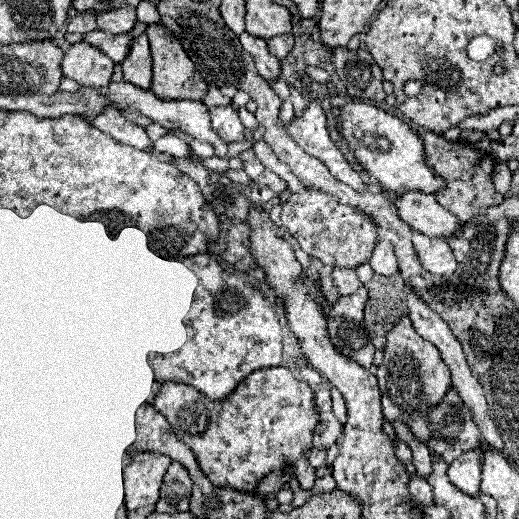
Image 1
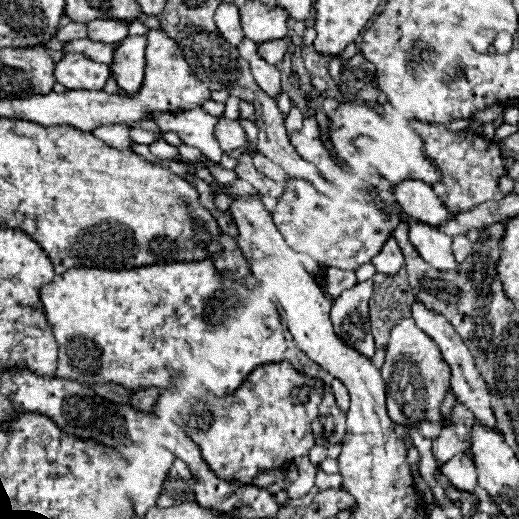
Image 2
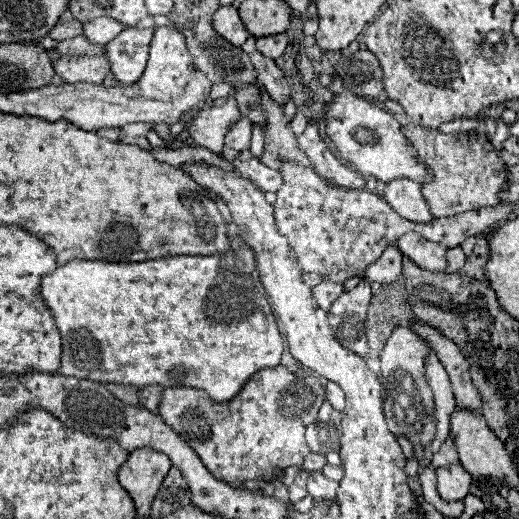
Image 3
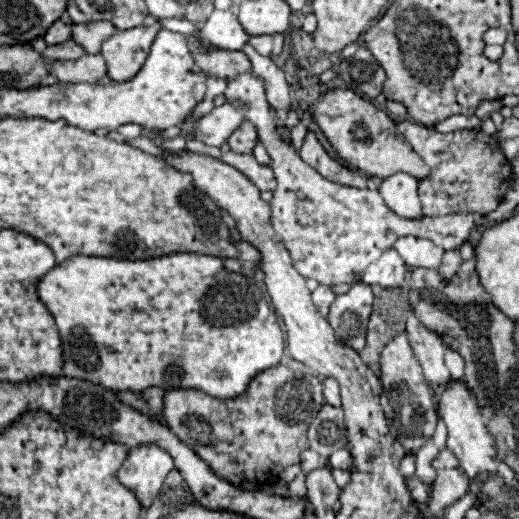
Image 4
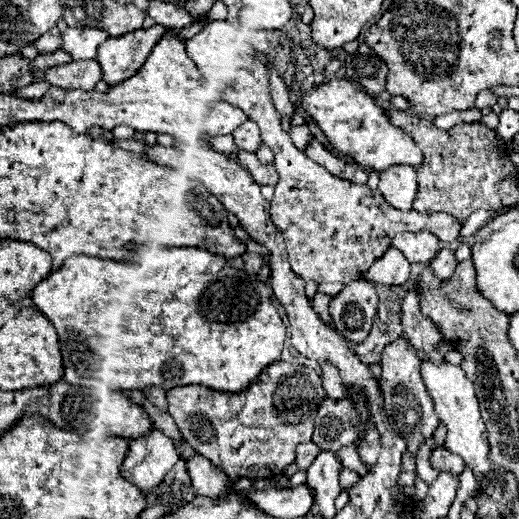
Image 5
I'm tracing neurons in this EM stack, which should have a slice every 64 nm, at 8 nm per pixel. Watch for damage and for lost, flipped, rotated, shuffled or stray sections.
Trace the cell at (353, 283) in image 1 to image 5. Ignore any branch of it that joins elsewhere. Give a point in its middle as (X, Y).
(320, 302)

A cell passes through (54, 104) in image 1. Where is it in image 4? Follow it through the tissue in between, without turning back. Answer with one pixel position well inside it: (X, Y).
(163, 95)

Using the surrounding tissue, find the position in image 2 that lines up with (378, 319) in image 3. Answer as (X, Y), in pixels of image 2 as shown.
(382, 314)

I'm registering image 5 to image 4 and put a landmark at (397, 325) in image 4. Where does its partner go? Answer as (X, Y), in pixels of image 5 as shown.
(398, 320)

